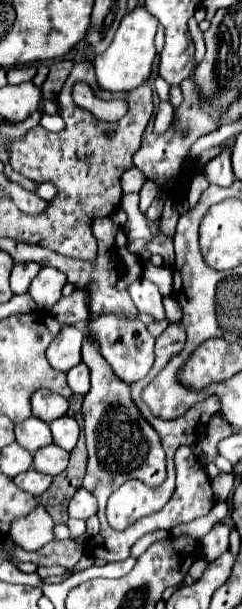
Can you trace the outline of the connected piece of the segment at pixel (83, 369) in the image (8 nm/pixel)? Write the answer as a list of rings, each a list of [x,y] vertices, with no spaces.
[[[80,363],[76,367],[72,367],[68,373],[68,385],[76,395],[86,395],[86,391],[90,389],[90,369],[86,367],[86,363]]]

